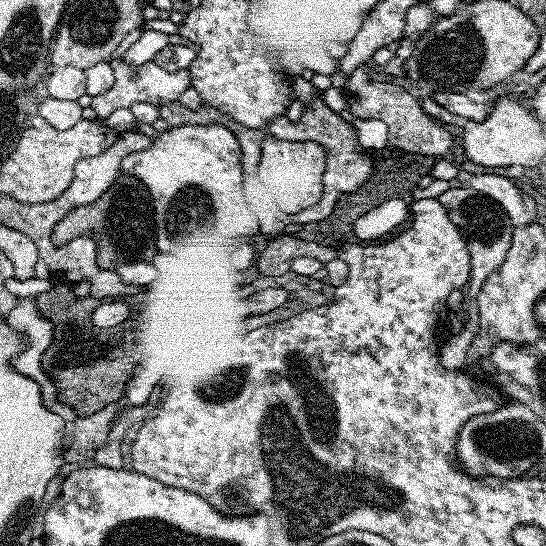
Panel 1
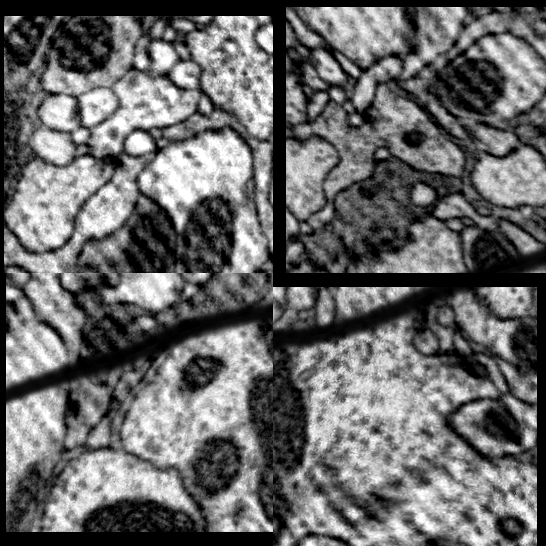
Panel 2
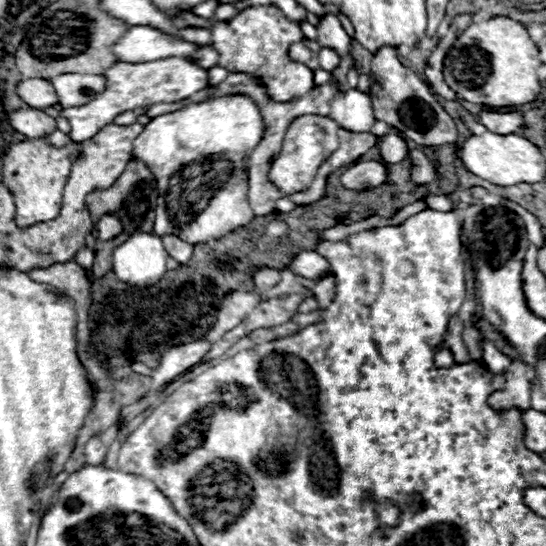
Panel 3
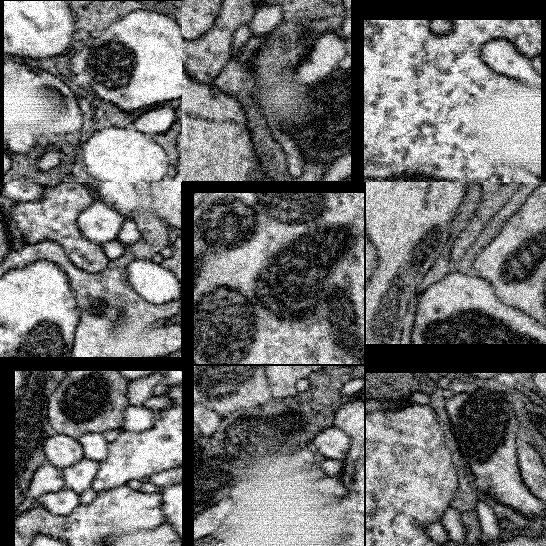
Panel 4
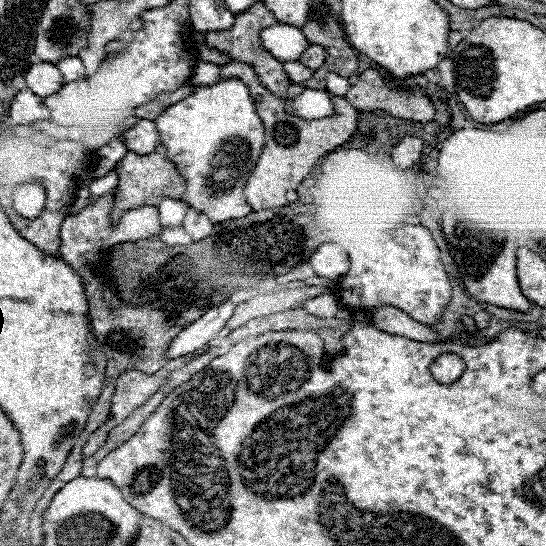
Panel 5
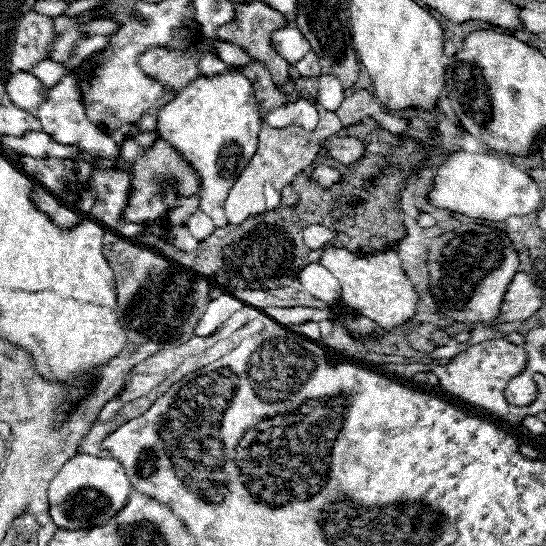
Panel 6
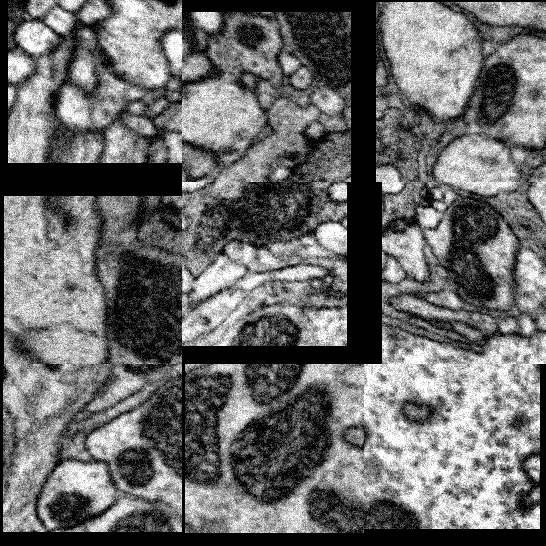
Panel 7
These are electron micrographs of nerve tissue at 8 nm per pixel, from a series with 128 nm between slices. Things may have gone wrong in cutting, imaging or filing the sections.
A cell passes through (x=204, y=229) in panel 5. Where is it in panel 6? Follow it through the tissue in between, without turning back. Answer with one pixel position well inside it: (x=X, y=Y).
(x=200, y=225)

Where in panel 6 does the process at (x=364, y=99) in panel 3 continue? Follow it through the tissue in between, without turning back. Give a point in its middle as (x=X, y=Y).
(x=300, y=113)

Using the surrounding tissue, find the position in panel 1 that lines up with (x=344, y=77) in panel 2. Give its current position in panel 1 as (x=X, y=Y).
(x=329, y=58)

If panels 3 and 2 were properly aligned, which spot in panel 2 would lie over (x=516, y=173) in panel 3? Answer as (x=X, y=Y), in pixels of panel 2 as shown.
(x=519, y=197)

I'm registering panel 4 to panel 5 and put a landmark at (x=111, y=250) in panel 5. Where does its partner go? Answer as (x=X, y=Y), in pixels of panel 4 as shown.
(x=280, y=67)

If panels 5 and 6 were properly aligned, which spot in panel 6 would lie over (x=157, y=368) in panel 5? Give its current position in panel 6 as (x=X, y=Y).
(x=174, y=352)

